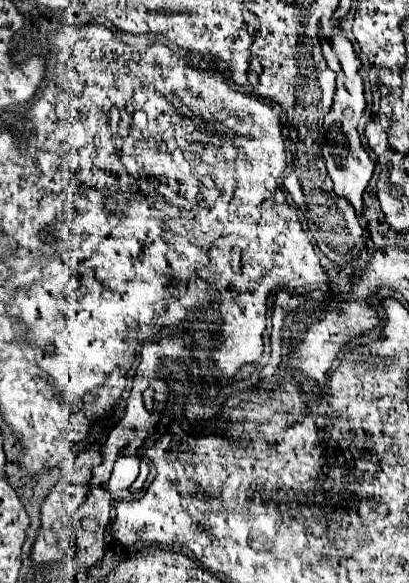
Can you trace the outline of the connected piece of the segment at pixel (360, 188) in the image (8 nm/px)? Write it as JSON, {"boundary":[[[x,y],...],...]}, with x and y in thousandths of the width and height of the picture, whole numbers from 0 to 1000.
{"boundary":[[[836,39],[817,43],[807,60],[797,67],[787,67],[787,94],[802,108],[807,118],[822,122],[826,136],[822,136],[822,160],[817,160],[817,180],[807,187],[807,194],[792,201],[792,252],[787,252],[787,266],[797,273],[797,290],[817,310],[817,331],[831,338],[846,338],[870,365],[880,369],[885,362],[885,331],[910,304],[914,293],[914,276],[905,273],[905,266],[895,262],[895,256],[880,245],[880,232],[875,232],[875,211],[890,197],[895,187],[895,166],[890,166],[890,139],[880,129],[880,115],[885,105],[875,101],[861,70],[846,63]]]}

